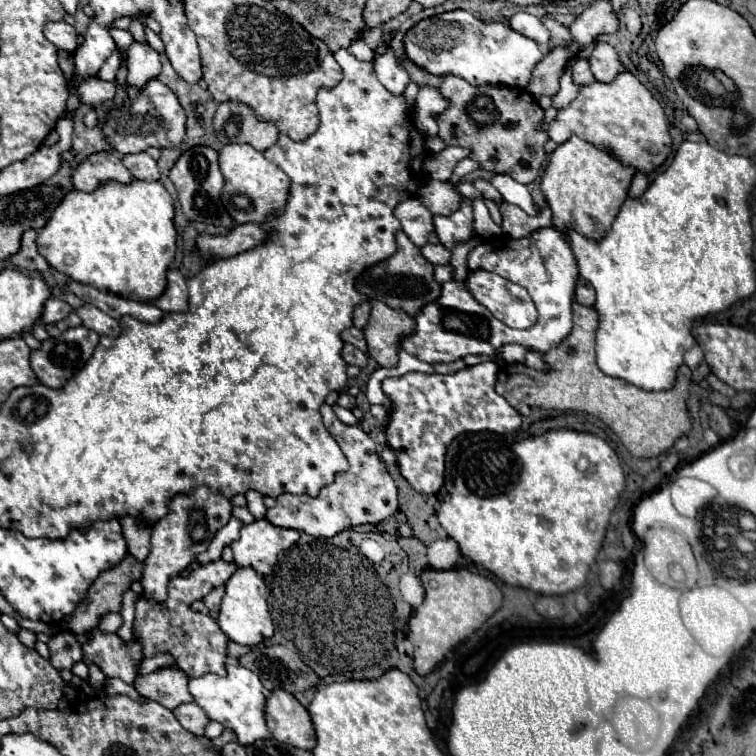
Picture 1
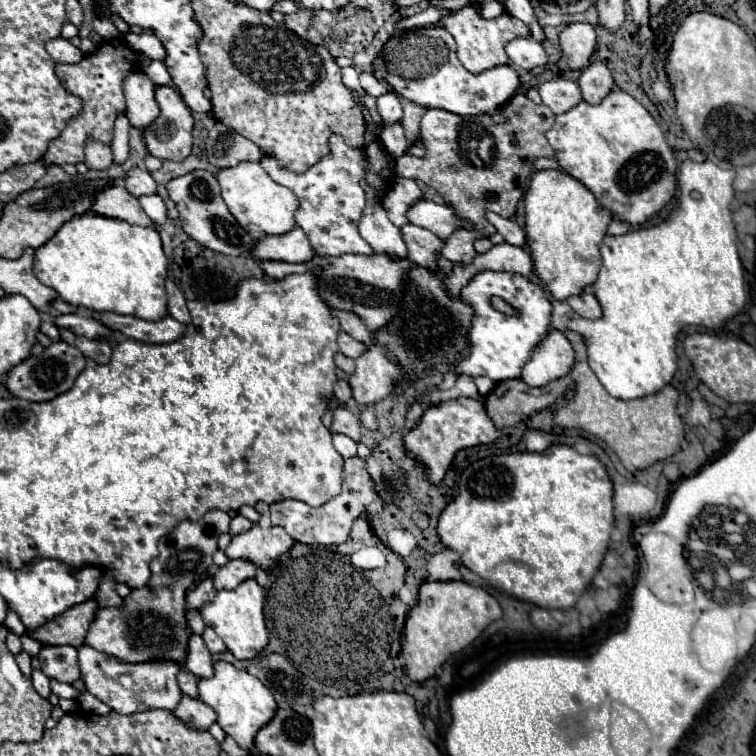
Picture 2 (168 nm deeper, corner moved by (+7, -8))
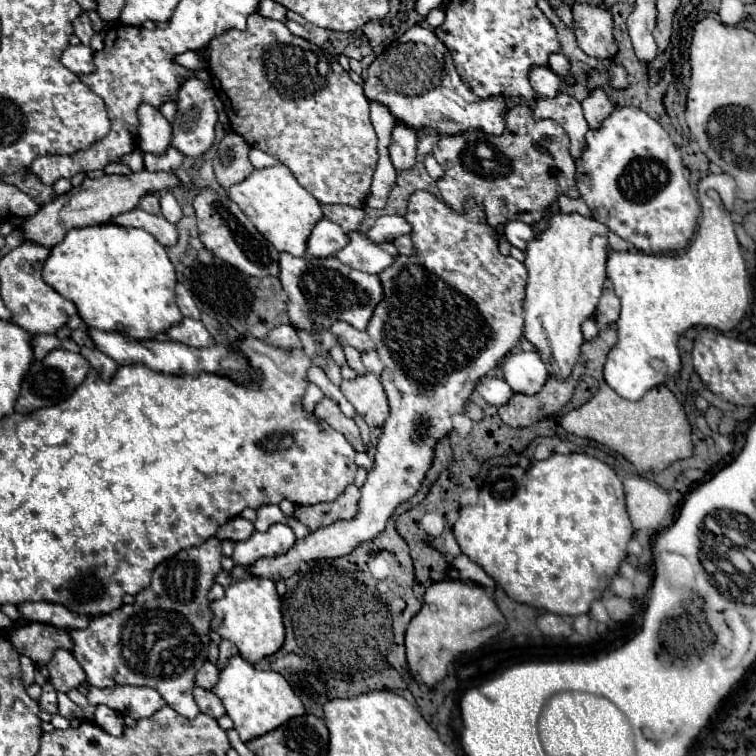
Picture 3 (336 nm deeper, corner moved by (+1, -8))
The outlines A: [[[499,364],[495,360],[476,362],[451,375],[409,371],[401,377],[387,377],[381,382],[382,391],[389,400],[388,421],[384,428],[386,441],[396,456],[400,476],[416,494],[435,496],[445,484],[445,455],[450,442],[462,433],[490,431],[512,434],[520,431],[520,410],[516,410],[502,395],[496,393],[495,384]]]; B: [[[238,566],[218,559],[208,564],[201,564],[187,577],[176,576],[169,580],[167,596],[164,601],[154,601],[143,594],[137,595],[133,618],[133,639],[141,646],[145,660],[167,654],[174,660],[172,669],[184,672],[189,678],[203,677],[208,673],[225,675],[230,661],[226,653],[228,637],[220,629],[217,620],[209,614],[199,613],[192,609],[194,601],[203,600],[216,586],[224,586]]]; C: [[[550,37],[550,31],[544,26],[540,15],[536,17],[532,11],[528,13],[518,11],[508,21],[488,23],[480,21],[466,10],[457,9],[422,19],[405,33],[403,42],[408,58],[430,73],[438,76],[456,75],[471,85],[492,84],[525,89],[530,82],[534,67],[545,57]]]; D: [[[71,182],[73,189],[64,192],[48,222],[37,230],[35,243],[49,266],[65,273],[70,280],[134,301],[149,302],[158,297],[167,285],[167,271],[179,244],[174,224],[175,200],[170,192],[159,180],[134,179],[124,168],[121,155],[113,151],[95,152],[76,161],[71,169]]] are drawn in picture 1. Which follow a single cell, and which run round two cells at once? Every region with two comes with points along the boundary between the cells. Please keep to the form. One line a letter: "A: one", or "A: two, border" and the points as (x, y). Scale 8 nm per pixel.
A: one
B: one
C: two, border (508, 21), (513, 28), (530, 36), (545, 49)
D: two, border (132, 177), (127, 183), (109, 179), (101, 182), (89, 191), (73, 189)

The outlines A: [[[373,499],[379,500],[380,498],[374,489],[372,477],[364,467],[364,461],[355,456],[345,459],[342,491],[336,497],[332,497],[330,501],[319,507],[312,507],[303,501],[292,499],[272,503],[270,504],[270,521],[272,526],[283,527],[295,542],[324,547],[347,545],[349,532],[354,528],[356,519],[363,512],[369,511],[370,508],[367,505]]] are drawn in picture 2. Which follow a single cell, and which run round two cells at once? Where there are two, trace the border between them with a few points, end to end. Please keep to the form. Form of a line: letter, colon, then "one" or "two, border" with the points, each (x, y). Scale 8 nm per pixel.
A: one

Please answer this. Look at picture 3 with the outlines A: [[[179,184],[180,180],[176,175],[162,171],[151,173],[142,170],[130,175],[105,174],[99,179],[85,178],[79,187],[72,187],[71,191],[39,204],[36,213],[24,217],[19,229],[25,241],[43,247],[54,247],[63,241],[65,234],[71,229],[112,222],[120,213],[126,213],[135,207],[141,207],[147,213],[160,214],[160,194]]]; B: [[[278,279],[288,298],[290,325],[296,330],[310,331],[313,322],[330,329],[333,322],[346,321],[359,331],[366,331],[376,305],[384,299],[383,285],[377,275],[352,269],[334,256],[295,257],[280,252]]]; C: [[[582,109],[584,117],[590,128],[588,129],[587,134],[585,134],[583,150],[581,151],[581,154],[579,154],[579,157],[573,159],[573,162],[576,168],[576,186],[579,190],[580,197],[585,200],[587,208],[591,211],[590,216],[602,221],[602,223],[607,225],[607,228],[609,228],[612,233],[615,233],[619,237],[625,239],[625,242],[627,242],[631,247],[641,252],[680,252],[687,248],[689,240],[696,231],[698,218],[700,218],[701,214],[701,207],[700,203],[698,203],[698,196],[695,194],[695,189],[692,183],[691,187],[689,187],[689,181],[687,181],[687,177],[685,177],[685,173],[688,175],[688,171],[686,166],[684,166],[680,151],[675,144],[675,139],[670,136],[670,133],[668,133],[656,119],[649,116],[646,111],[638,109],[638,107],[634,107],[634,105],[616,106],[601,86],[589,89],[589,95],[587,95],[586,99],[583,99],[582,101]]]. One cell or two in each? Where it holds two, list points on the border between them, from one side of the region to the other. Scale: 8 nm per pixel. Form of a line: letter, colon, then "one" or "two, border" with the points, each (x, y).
A: two, border (160, 193), (158, 191), (147, 192), (139, 200), (138, 206)
B: one
C: two, border (616, 106), (596, 128), (589, 128)

